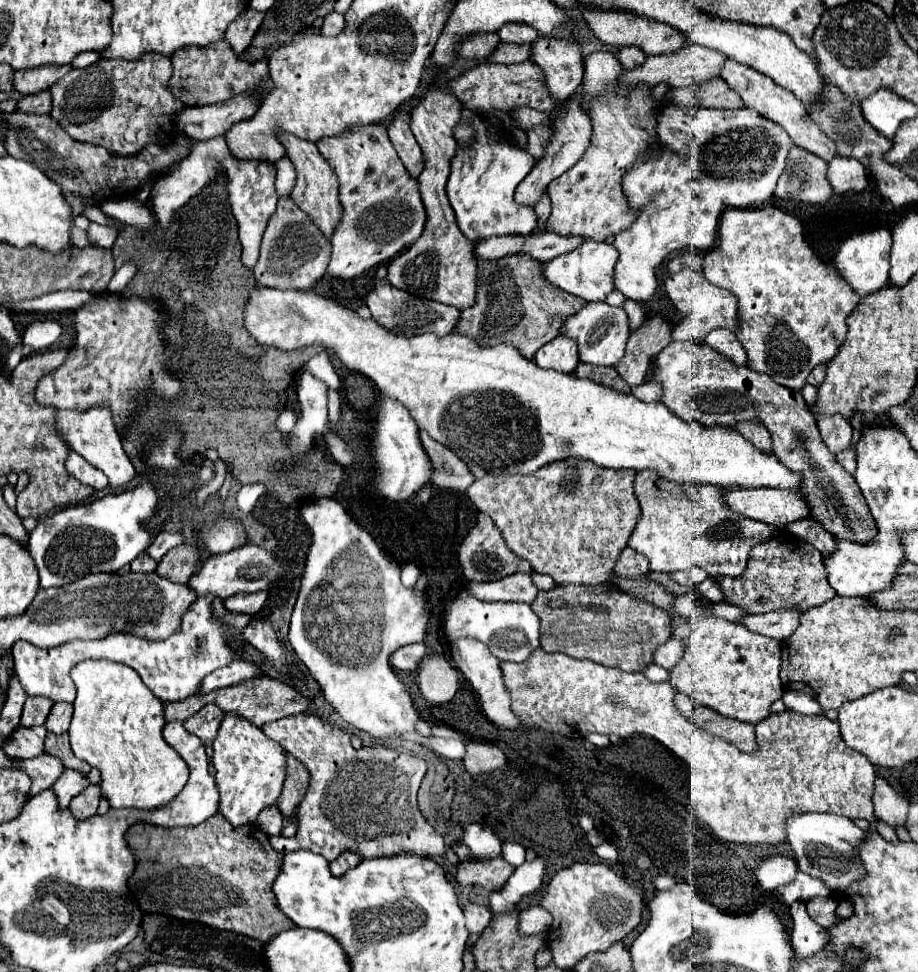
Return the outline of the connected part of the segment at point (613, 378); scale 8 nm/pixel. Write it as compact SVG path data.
M580 362L576 368L576 376L578 378L588 378L594 380L598 384L606 384L610 388L614 388L620 394L632 394L632 388L616 374L616 368L604 368L604 366L590 366Z

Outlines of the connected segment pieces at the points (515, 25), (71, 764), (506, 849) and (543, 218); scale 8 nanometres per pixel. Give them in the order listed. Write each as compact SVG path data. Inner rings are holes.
M512 22L504 24L498 30L498 36L502 42L516 42L516 44L532 44L538 36L538 32L532 26L526 26L522 22Z
M48 734L44 746L46 746L44 750L48 754L60 758L66 768L74 768L74 770L80 770L80 772L90 772L90 764L88 762L82 762L80 758L76 758L74 752L70 750L68 734Z
M504 842L504 844L502 844L502 858L504 858L506 862L510 862L512 868L516 868L516 866L520 866L520 864L524 862L526 852L524 852L522 844L516 844L516 842Z
M544 194L542 196L542 200L534 206L534 210L536 210L536 216L538 216L538 232L542 232L542 230L546 230L546 222L548 222L548 216L550 216L550 198L548 198L548 194Z

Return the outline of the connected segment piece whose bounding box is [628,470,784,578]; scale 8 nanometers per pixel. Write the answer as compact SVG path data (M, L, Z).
M640 470L634 492L642 508L642 518L628 544L650 560L650 570L654 572L688 570L696 564L714 578L738 576L746 570L748 554L758 542L768 542L784 534L778 526L766 526L766 522L754 522L742 518L742 514L734 514L734 510L726 510L726 502L722 502L726 490L718 486L700 482L678 484L654 474L654 470Z

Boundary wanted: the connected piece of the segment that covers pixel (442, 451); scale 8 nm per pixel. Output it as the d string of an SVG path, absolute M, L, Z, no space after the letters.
M422 432L422 444L434 464L432 482L436 486L464 492L474 482L474 476L470 474L466 464L454 452L444 448L440 442L432 440L426 432Z

